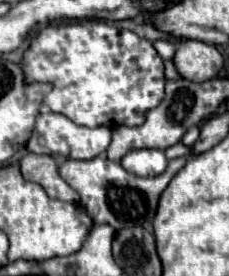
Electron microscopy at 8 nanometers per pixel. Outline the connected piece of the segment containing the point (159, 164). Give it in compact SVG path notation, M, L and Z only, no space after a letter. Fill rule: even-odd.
M133 149L119 161L119 165L133 175L153 177L163 173L163 169L167 167L167 159L159 149Z

